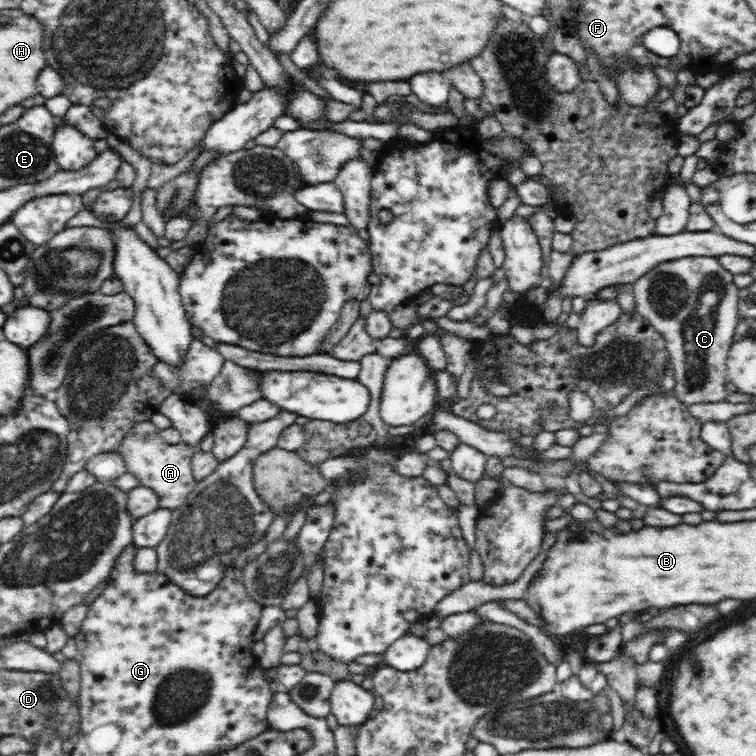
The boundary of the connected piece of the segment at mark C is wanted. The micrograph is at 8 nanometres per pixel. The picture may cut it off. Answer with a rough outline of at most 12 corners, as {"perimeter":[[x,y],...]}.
{"perimeter":[[711,256],[662,262],[634,302],[682,404],[726,402],[739,288]]}

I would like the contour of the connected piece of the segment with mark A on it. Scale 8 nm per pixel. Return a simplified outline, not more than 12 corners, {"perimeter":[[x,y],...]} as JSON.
{"perimeter":[[144,421],[116,451],[126,472],[175,510],[197,483],[194,450]]}

